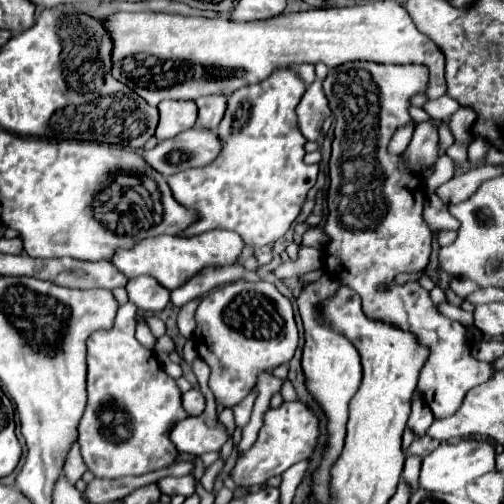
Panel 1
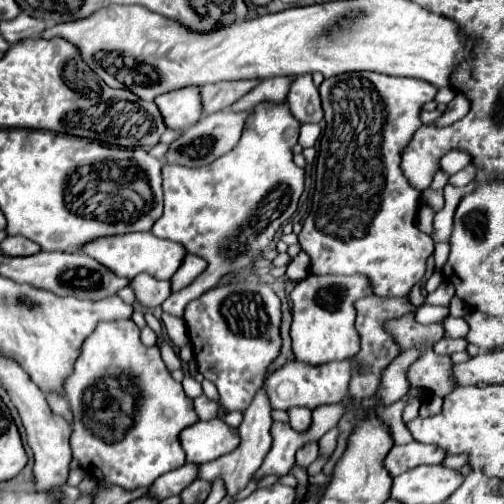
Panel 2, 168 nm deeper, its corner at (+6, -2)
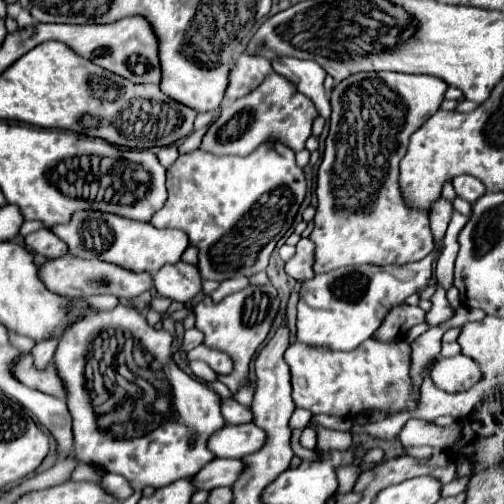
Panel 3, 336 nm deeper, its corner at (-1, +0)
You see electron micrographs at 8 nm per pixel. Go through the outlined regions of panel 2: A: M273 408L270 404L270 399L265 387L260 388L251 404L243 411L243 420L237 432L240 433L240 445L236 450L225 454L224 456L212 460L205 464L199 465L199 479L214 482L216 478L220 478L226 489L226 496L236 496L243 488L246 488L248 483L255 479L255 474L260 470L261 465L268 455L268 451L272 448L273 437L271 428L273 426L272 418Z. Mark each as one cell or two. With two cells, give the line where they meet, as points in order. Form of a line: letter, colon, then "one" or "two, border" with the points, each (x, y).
A: one

